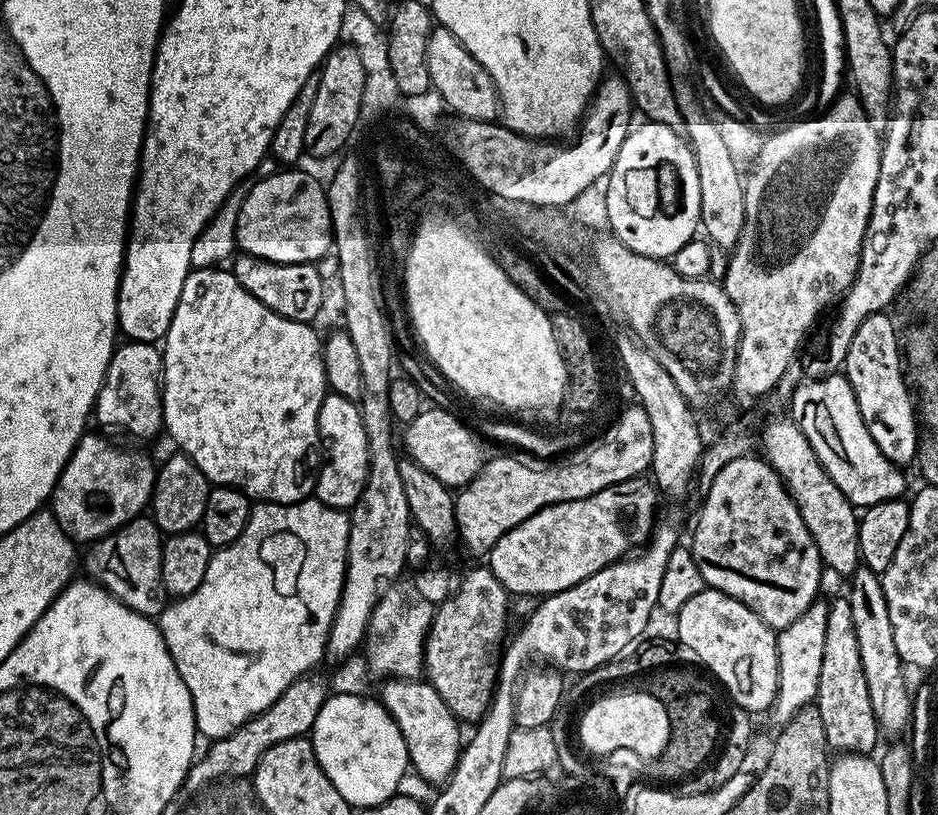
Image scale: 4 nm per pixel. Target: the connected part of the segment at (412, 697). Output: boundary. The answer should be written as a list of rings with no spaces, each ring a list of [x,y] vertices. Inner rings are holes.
[[[388,678],[383,681],[383,684],[384,689],[378,693],[378,699],[384,705],[384,709],[395,718],[396,725],[402,730],[402,738],[406,742],[411,771],[413,773],[416,771],[428,784],[443,785],[445,781],[451,778],[452,772],[459,762],[462,749],[462,738],[460,740],[461,721],[456,719],[456,716],[450,710],[450,706],[446,706],[442,694],[438,694],[438,690],[434,690],[434,686],[428,683],[427,679],[397,680]]]

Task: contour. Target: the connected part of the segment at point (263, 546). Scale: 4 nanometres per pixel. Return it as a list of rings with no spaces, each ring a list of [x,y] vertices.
[[[315,498],[302,500],[298,504],[257,503],[238,539],[225,548],[213,551],[210,566],[206,566],[206,578],[202,578],[202,586],[198,586],[194,594],[173,599],[160,613],[158,617],[160,633],[174,658],[174,666],[178,666],[178,674],[182,674],[182,682],[186,682],[190,690],[190,698],[194,702],[196,730],[201,737],[208,736],[207,739],[213,741],[236,732],[238,726],[262,714],[262,710],[270,707],[296,679],[309,675],[313,671],[312,667],[324,660],[324,647],[328,641],[328,632],[332,628],[332,619],[336,616],[336,608],[340,605],[340,591],[344,585],[344,575],[348,565],[349,519],[347,511],[326,506]]]

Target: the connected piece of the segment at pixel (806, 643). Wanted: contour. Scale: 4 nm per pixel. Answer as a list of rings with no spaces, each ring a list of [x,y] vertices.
[[[818,598],[802,614],[802,618],[794,618],[790,626],[779,629],[776,637],[778,650],[778,690],[776,700],[770,709],[770,716],[783,726],[798,714],[798,710],[809,707],[815,701],[818,682],[822,674],[822,650],[826,647],[826,618],[829,601]]]

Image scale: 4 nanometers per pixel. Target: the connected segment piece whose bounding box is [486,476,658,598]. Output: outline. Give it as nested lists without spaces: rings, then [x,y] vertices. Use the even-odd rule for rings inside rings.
[[[635,476],[632,480],[618,482],[614,486],[606,486],[606,490],[598,490],[598,494],[590,494],[590,498],[578,498],[561,504],[551,504],[538,514],[526,518],[514,530],[502,534],[498,542],[487,553],[486,564],[492,569],[498,582],[513,597],[536,596],[535,598],[548,597],[553,592],[566,590],[583,579],[597,574],[608,564],[627,557],[633,550],[639,549],[648,543],[653,525],[658,520],[656,514],[656,496],[658,489],[651,479],[644,476]]]

